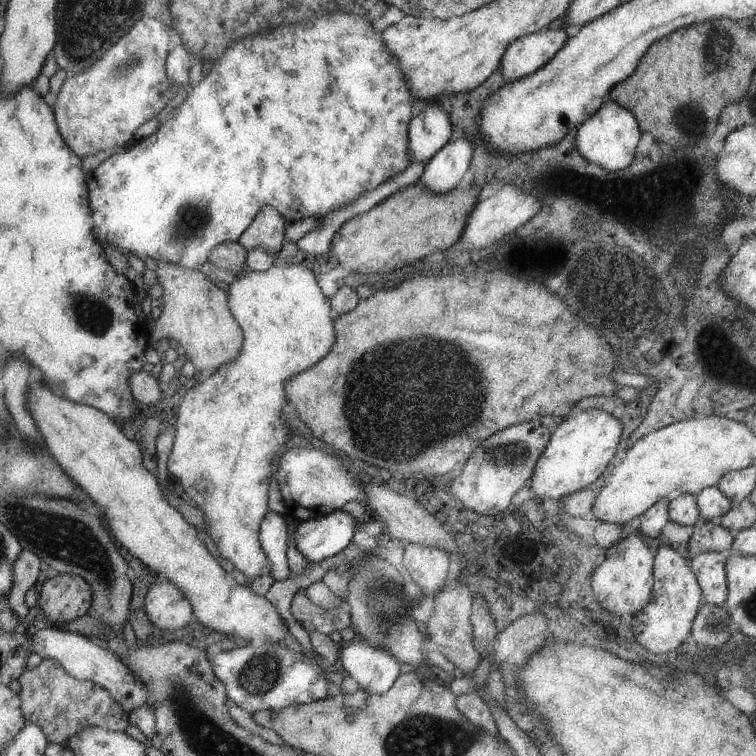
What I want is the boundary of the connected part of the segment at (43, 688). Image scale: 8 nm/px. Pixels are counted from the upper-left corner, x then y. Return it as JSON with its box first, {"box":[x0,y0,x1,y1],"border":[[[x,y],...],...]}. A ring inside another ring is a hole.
{"box":[17,658,129,744],"border":[[[43,658],[35,668],[24,668],[17,679],[22,714],[26,722],[35,724],[43,732],[48,743],[63,744],[87,726],[123,732],[129,725],[128,713],[104,688],[89,680],[75,680],[55,660]]]}

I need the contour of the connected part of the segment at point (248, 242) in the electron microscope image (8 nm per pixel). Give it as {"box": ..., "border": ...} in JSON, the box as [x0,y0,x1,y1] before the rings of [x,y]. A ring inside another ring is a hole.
{"box":[238,208,285,254],"border":[[[261,208],[241,233],[238,243],[249,252],[261,248],[269,254],[277,254],[281,248],[285,223],[273,208]]]}

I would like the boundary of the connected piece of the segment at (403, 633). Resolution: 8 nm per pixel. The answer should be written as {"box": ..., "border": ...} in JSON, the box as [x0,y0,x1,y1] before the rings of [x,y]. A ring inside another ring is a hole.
{"box":[342,546,453,687],"border":[[[375,546],[367,551],[359,552],[351,558],[349,569],[350,579],[346,586],[346,595],[342,601],[349,604],[350,624],[357,638],[365,641],[369,646],[381,648],[383,652],[391,654],[399,662],[409,664],[417,674],[431,678],[435,682],[442,682],[446,687],[453,677],[448,672],[436,666],[431,666],[426,661],[426,653],[421,650],[423,637],[421,636],[415,620],[411,616],[413,606],[409,606],[410,596],[406,593],[409,583],[404,571],[399,571],[385,559],[378,556],[383,546]],[[391,588],[401,588],[399,592],[393,592]]]}

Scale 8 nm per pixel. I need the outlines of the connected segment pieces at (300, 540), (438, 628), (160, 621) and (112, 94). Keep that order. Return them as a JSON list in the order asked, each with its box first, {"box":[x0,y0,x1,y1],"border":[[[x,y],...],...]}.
[{"box":[293,510,355,564],"border":[[[343,510],[300,521],[293,530],[297,552],[309,564],[333,556],[351,542],[355,520]]]},{"box":[425,579,480,674],"border":[[[459,579],[451,585],[451,590],[444,587],[433,597],[434,610],[429,621],[425,622],[427,636],[433,644],[439,646],[439,652],[463,674],[471,674],[480,660],[477,650],[471,644],[471,623],[469,620],[472,594]]]},{"box":[143,576,193,631],"border":[[[162,576],[149,586],[143,606],[149,622],[162,631],[179,630],[193,620],[189,600]]]},{"box":[53,16,178,158],"border":[[[149,16],[141,17],[111,50],[81,76],[63,80],[53,103],[55,126],[63,142],[77,158],[99,150],[113,150],[134,139],[135,129],[156,114],[178,92],[165,70],[169,25]]]}]

